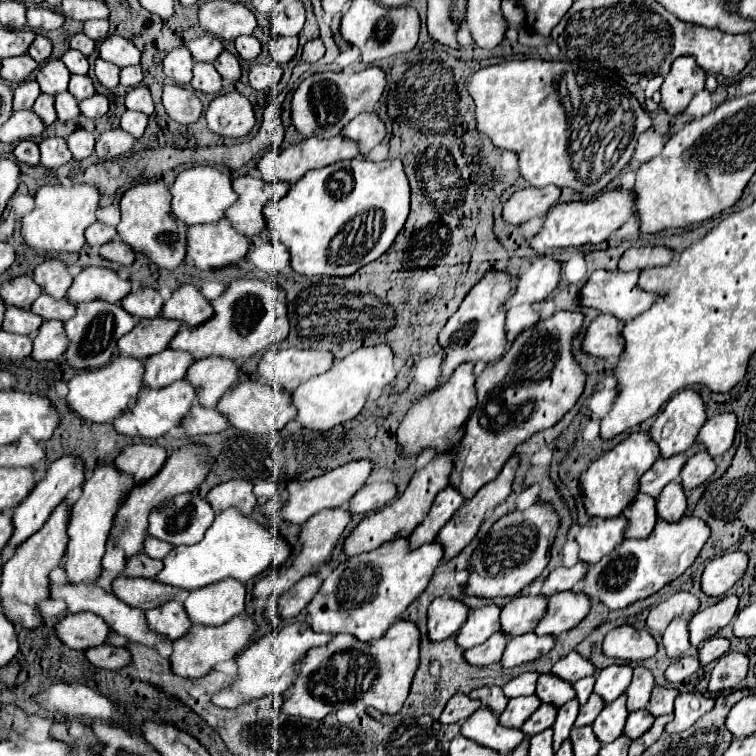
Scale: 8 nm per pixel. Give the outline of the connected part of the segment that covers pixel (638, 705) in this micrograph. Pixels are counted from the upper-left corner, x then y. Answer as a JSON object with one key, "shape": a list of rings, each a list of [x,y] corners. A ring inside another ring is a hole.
{"shape":[[[636,667],[634,675],[632,675],[632,683],[624,691],[628,711],[632,713],[632,711],[638,711],[638,709],[646,709],[652,689],[654,689],[652,673],[646,667]]]}

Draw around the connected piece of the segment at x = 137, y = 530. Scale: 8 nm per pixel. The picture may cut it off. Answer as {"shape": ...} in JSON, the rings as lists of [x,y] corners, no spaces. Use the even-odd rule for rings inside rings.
{"shape":[[[188,445],[182,447],[180,451],[174,451],[172,457],[168,457],[168,461],[164,463],[162,471],[150,479],[150,483],[142,483],[136,489],[130,491],[126,503],[118,509],[116,517],[114,517],[114,525],[110,531],[110,541],[114,541],[116,547],[122,547],[126,557],[132,557],[136,553],[142,553],[142,543],[146,539],[146,529],[148,529],[148,515],[150,511],[164,503],[170,497],[176,497],[180,493],[190,493],[192,489],[196,489],[202,479],[208,475],[208,457],[204,457],[206,451],[202,451],[200,445]]]}

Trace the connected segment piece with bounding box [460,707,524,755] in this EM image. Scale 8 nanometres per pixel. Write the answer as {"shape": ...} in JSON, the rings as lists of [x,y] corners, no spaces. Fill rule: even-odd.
{"shape":[[[480,707],[468,721],[464,721],[460,733],[482,747],[498,751],[500,755],[512,753],[524,739],[520,729],[502,727],[498,717],[486,707]]]}

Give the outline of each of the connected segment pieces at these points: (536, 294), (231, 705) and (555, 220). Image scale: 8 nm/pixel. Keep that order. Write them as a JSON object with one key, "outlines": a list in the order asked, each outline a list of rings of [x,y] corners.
{"outlines":[[[[538,257],[530,267],[520,275],[514,295],[504,303],[504,309],[510,309],[520,303],[538,303],[544,301],[560,281],[560,263],[552,257]]],[[[298,621],[282,627],[280,631],[276,629],[276,631],[262,635],[260,639],[256,639],[254,643],[250,643],[244,651],[240,651],[236,655],[236,665],[238,665],[236,677],[228,687],[224,687],[222,691],[218,691],[212,697],[212,703],[222,709],[236,709],[238,705],[244,705],[244,703],[258,699],[258,697],[282,695],[296,679],[298,659],[302,659],[308,649],[326,645],[330,639],[332,639],[332,635],[314,633],[308,627],[308,623],[298,623]]],[[[608,191],[600,193],[594,201],[578,201],[578,203],[560,203],[548,211],[544,225],[540,231],[528,241],[528,247],[536,253],[546,253],[552,249],[568,249],[568,247],[582,247],[582,245],[600,245],[606,241],[616,229],[620,229],[634,213],[634,193],[622,191]]]]}

